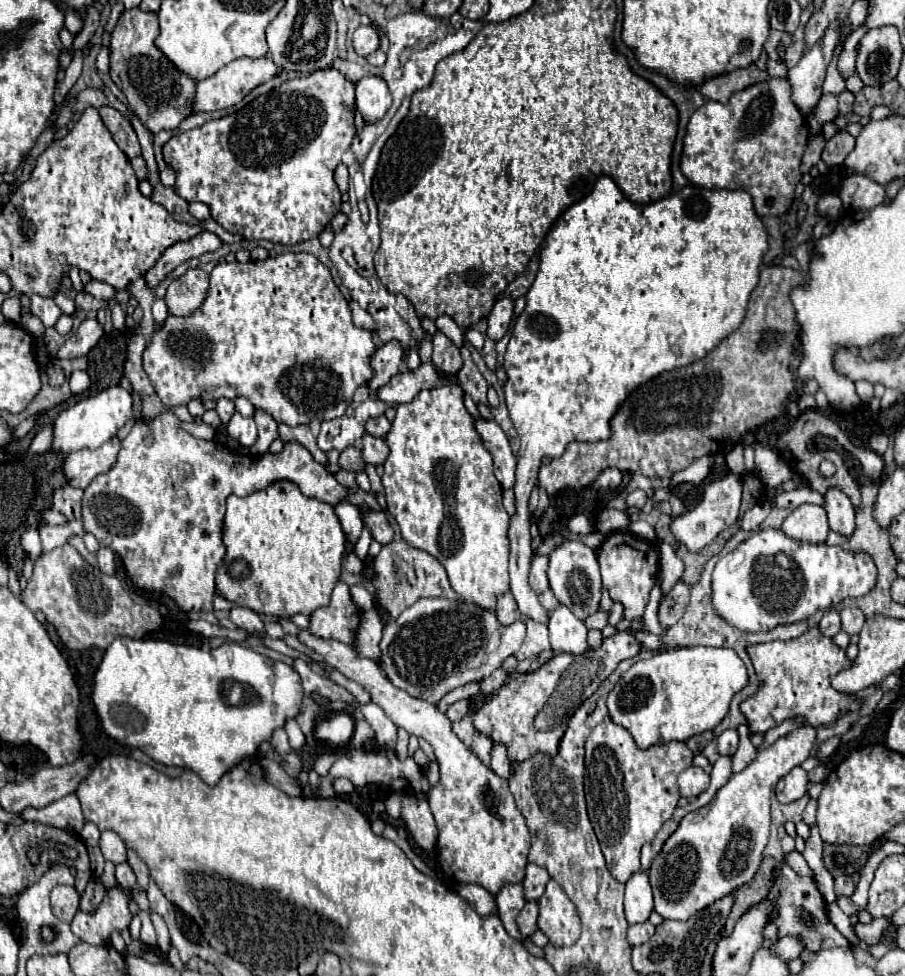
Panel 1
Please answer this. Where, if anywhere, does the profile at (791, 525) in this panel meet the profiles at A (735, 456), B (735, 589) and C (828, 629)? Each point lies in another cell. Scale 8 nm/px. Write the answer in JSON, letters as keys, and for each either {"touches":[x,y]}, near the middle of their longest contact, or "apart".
{"A":"apart","B":{"touches":[798,540]},"C":"apart"}

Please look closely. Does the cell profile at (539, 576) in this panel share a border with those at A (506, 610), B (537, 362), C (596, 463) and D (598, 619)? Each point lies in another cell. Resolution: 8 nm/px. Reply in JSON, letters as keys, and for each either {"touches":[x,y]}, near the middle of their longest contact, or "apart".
{"A":"apart","B":{"touches":[528,581]},"C":"apart","D":"apart"}

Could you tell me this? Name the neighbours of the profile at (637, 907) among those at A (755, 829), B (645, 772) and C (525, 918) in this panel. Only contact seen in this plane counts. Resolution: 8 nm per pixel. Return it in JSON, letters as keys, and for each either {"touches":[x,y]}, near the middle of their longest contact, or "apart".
{"A":{"touches":[651,889]},"B":{"touches":[631,876]},"C":"apart"}

